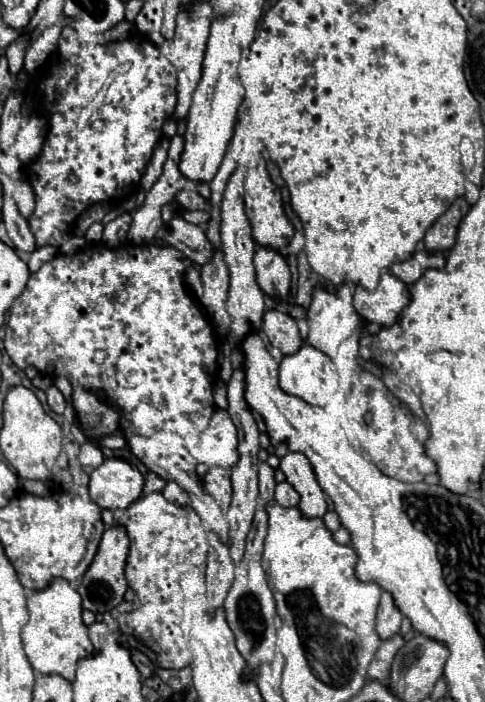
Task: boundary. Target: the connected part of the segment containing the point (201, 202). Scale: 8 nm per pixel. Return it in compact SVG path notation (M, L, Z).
M184 188L176 194L174 198L178 202L180 208L184 210L208 210L208 202L198 194L198 190L194 188Z

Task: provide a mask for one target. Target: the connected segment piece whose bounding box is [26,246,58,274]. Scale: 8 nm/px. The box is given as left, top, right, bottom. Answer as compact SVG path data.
M42 246L42 248L36 248L34 252L30 252L30 256L26 258L26 266L28 270L34 274L36 270L40 270L40 266L48 260L52 260L54 256L58 254L58 250L54 246Z

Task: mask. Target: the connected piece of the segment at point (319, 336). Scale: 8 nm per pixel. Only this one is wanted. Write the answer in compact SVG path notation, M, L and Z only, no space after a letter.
M340 286L336 292L326 292L322 288L314 288L314 296L312 296L312 304L308 308L308 314L306 314L306 320L308 320L308 338L306 342L310 346L314 346L316 350L328 354L330 358L334 358L338 346L350 338L354 334L354 330L358 328L360 324L360 316L356 314L354 306L352 306L352 292L348 286Z

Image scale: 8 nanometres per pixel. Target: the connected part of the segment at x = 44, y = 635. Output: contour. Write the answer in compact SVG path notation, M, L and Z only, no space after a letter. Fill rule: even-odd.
M56 580L52 586L48 586L48 590L36 592L28 598L28 612L30 620L22 628L22 644L32 668L44 676L58 674L68 682L74 682L78 662L94 652L94 646L88 638L88 628L80 616L82 606L78 592L70 586L70 582Z

